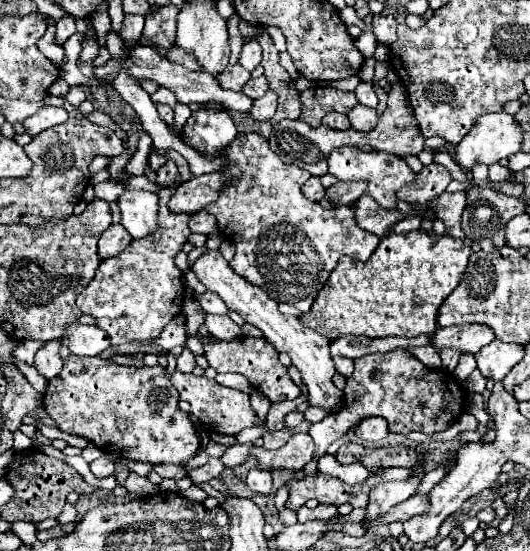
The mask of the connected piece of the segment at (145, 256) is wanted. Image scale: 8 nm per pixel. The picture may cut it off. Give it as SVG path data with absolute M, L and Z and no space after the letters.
M177 177L169 187L159 185L159 219L157 229L141 239L133 239L119 255L107 257L99 263L95 277L77 297L77 307L95 317L97 327L109 333L111 345L121 345L123 341L147 341L159 337L161 329L181 313L183 307L183 273L175 265L175 255L187 243L189 217L193 213L173 213L169 209L169 199L181 185Z

